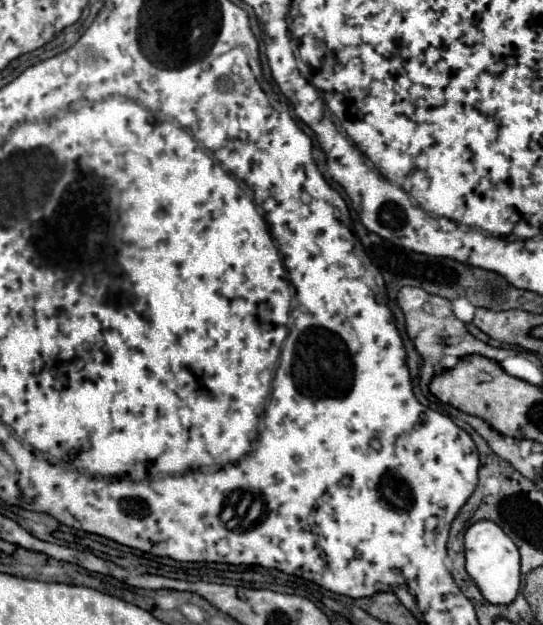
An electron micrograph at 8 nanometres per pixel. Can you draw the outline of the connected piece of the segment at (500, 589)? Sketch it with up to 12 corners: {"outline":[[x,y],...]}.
{"outline":[[494,521],[464,535],[466,571],[488,603],[520,591],[520,553]]}

